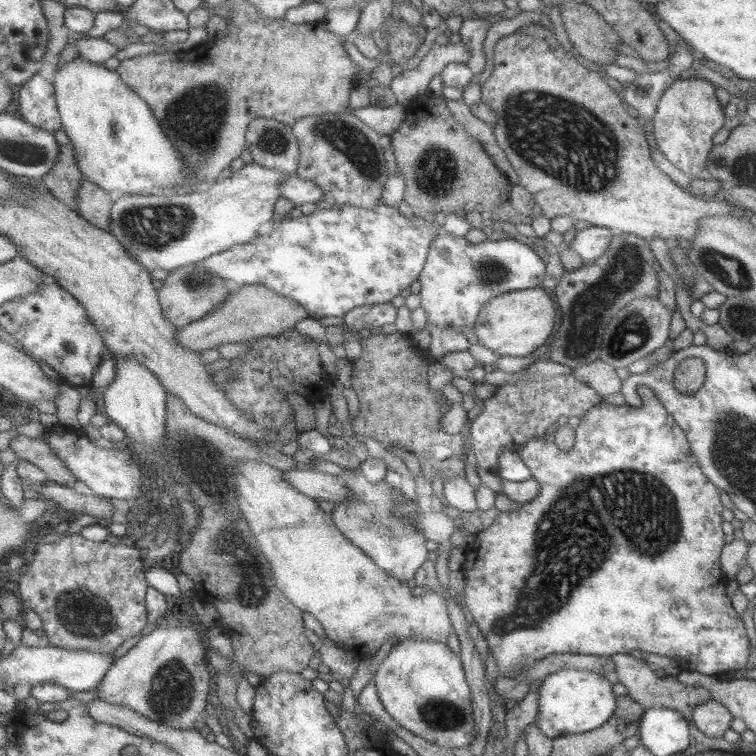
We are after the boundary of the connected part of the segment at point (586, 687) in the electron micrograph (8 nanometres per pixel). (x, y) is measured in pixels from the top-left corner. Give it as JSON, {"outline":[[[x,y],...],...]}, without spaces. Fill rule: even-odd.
{"outline":[[[557,670],[542,680],[536,692],[537,714],[534,723],[548,739],[596,729],[613,714],[616,706],[612,684],[602,675],[589,670]]]}

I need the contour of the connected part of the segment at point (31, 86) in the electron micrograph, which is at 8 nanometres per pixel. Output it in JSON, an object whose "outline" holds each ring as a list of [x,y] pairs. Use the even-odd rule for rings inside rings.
{"outline":[[[37,73],[19,88],[19,116],[39,128],[53,132],[64,130],[62,116],[58,109],[56,86]]]}

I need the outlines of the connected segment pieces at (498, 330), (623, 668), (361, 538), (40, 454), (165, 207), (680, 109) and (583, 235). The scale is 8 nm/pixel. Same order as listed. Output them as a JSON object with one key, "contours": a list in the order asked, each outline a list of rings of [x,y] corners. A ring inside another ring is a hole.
{"contours":[[[[541,286],[525,290],[513,290],[491,298],[478,310],[472,331],[479,344],[488,348],[497,357],[507,355],[527,358],[536,348],[541,350],[547,344],[547,336],[555,324],[554,298]]],[[[613,654],[610,658],[617,680],[625,687],[628,698],[643,708],[665,705],[662,680],[655,676],[651,665],[627,654]]],[[[361,468],[349,469],[347,474],[341,473],[341,480],[354,492],[352,499],[335,502],[331,512],[341,532],[395,578],[404,581],[415,578],[421,564],[427,560],[426,536],[414,523],[414,516],[420,514],[420,509],[427,508],[424,501],[417,496],[402,501],[400,498],[404,494],[400,490],[389,486],[384,479],[371,482]],[[397,508],[398,514],[394,511]]],[[[17,435],[10,440],[9,447],[19,459],[28,460],[43,469],[48,474],[49,480],[68,487],[75,486],[78,478],[45,441]]],[[[253,162],[197,193],[150,197],[123,195],[111,208],[112,233],[149,272],[157,268],[169,272],[200,263],[236,244],[255,242],[264,231],[263,224],[274,222],[281,184],[289,177]]],[[[695,77],[675,79],[664,91],[658,100],[654,117],[652,118],[653,138],[661,154],[675,168],[679,169],[690,180],[705,178],[705,162],[713,147],[712,134],[723,124],[724,112],[717,101],[714,87],[703,79]]],[[[591,225],[576,232],[569,248],[580,256],[583,264],[591,264],[607,250],[609,242],[614,237],[613,233],[601,225]]]]}

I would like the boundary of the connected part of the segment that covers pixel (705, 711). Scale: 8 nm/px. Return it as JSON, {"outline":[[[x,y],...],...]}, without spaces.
{"outline":[[[712,699],[693,706],[691,710],[691,722],[704,736],[711,738],[722,736],[723,732],[730,728],[733,717],[719,702]]]}

